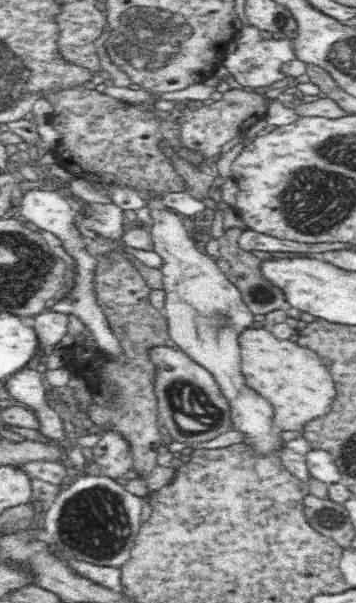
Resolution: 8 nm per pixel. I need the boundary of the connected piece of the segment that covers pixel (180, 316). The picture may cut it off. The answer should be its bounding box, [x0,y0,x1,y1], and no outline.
[143,194,285,454]

